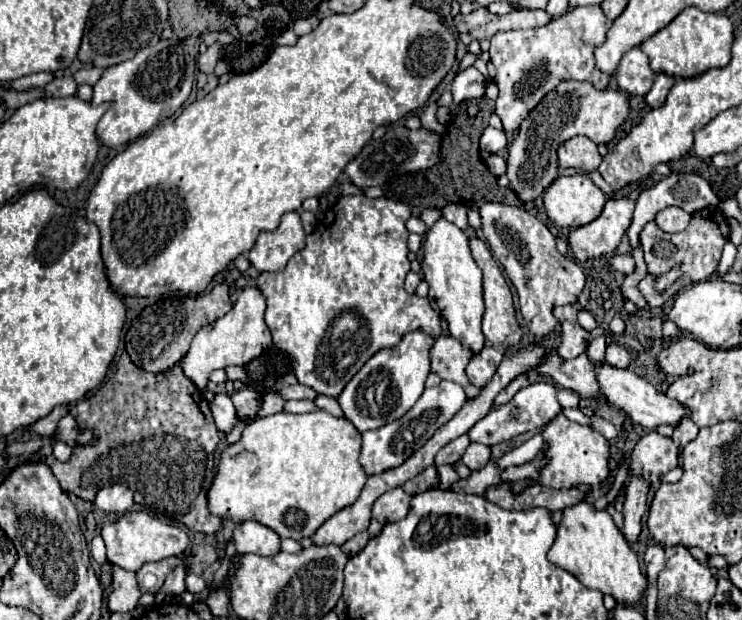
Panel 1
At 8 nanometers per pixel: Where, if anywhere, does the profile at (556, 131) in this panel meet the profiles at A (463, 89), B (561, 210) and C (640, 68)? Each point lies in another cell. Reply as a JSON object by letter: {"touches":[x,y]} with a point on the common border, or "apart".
{"A":"apart","B":{"touches":[549,186]},"C":{"touches":[622,91]}}

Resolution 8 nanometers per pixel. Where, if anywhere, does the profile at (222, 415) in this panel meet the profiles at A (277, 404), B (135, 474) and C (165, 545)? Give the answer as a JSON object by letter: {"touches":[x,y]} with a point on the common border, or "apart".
{"A":"apart","B":{"touches":[212,416]},"C":"apart"}

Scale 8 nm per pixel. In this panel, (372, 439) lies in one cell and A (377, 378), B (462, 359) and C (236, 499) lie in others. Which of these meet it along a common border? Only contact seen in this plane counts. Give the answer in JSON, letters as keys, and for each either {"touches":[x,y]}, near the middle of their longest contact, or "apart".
{"A":{"touches":[396,418]},"B":{"touches":[457,384]},"C":{"touches":[359,455]}}

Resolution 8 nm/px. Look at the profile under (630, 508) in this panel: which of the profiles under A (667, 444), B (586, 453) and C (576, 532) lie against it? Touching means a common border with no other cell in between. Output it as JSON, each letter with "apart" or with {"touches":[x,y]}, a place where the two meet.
{"A":{"touches":[644,481]},"B":"apart","C":{"touches":[625,537]}}

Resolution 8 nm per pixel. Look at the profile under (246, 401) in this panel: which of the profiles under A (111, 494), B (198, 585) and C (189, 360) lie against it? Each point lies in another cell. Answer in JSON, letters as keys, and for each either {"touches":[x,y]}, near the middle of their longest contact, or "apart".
{"A":"apart","B":"apart","C":"apart"}

